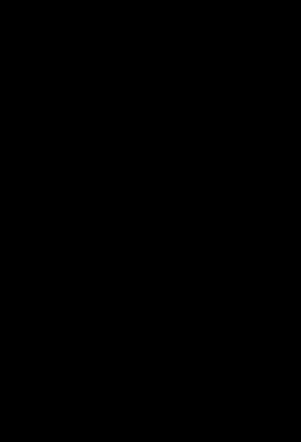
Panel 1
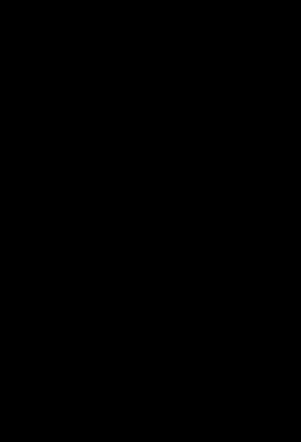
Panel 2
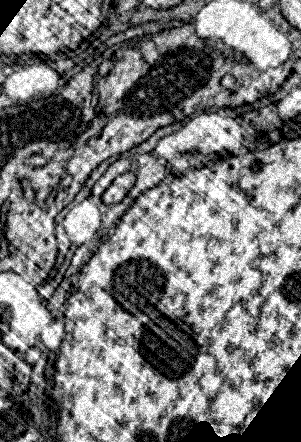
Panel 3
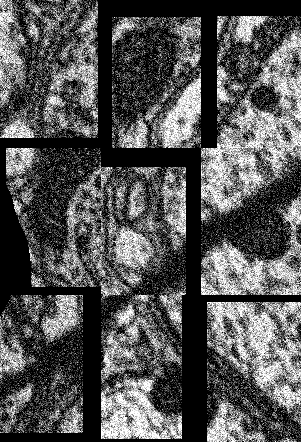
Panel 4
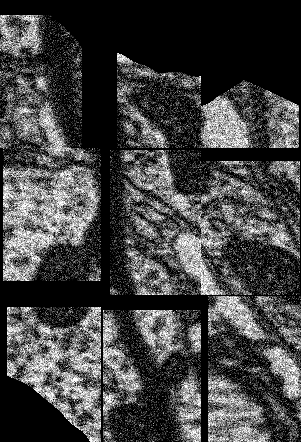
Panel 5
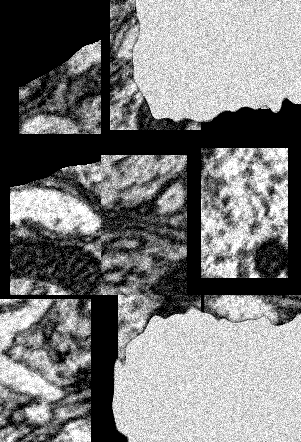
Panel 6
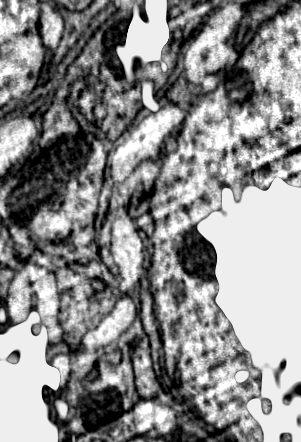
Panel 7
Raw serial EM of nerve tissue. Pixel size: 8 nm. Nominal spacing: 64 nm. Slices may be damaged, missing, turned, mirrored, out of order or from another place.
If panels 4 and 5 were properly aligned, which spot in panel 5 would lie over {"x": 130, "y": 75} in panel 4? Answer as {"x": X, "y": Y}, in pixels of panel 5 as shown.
{"x": 258, "y": 256}

